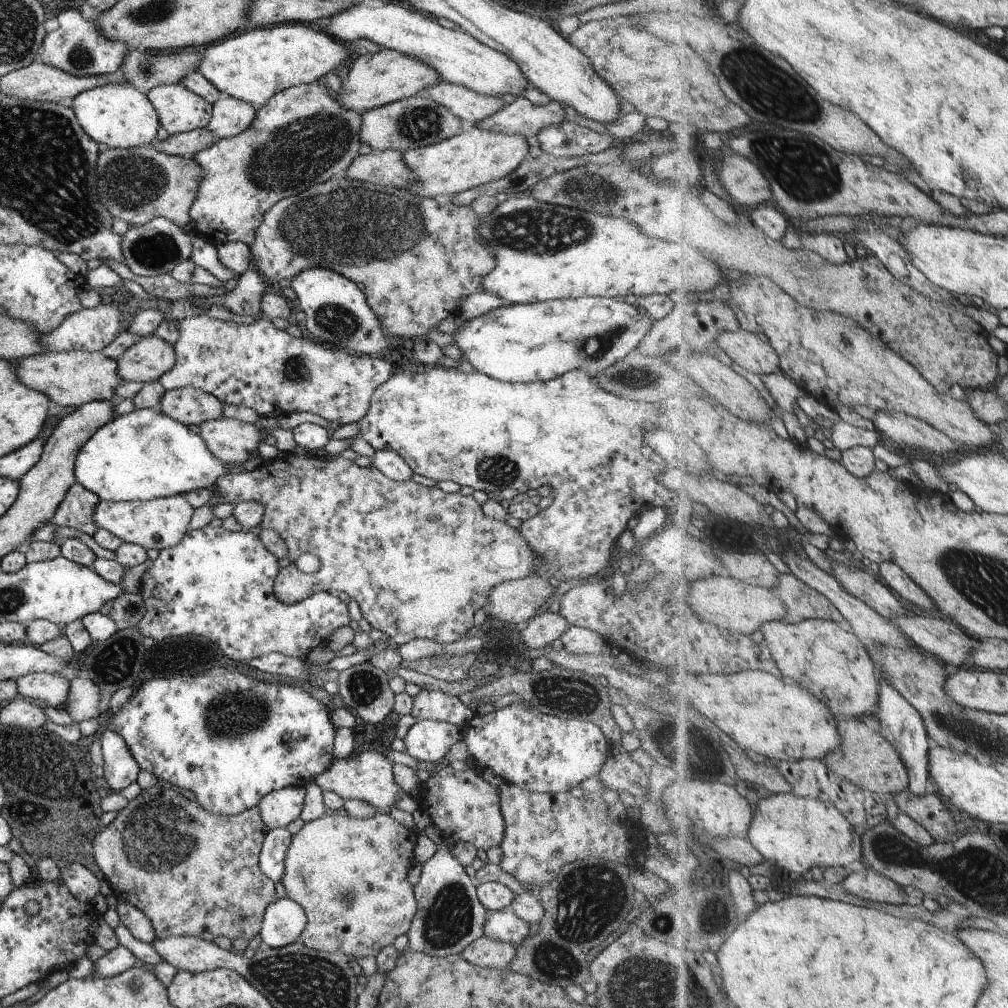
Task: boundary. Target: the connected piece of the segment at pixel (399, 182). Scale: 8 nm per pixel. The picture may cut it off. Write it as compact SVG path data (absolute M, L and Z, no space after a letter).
M397 150L372 151L364 156L355 156L343 178L351 182L393 186L397 189L413 186L413 174L407 170L401 158L402 152Z

